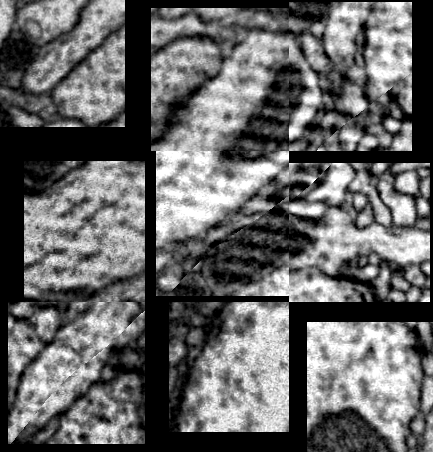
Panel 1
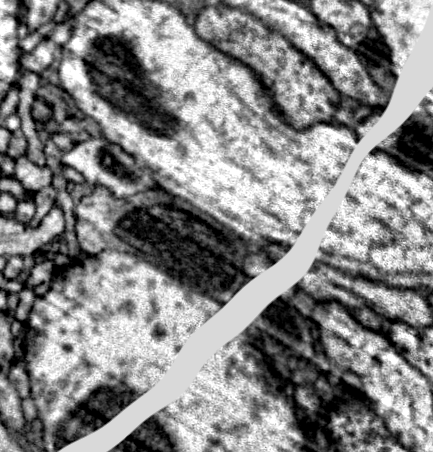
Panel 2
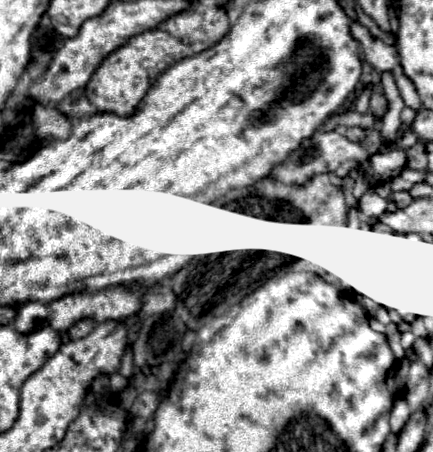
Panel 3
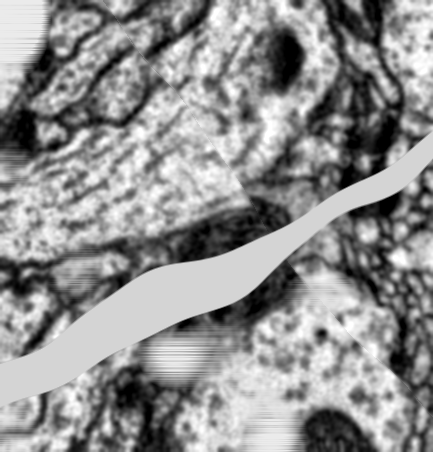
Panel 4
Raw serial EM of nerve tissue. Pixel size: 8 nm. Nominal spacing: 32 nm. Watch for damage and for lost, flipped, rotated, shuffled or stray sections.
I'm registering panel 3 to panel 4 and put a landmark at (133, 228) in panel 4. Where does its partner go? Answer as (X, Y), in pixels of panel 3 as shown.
(136, 270)

